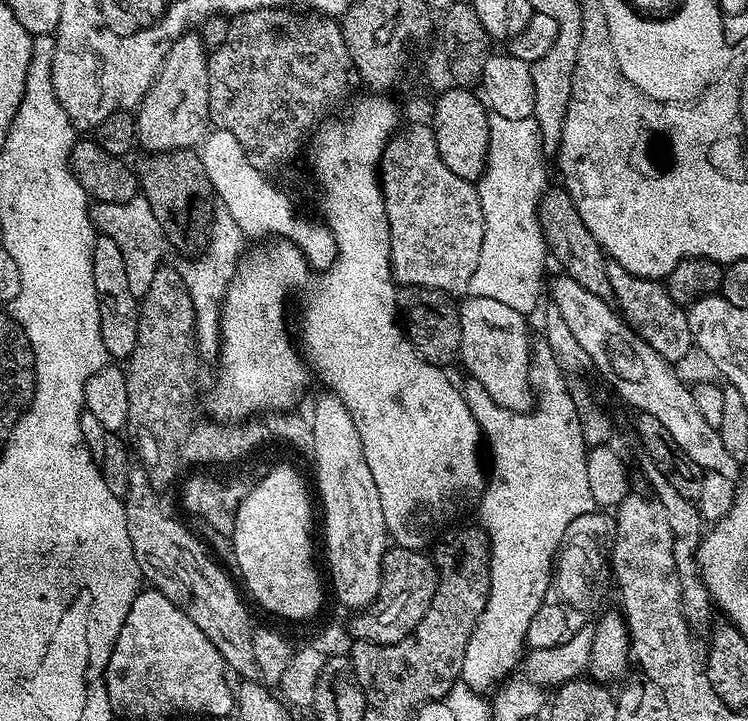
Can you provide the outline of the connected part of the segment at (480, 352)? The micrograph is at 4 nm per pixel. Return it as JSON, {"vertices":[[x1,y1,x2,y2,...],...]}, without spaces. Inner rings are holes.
{"vertices":[[469,295,468,300,459,301,460,343,459,359,471,379,477,380,494,398,494,402,512,412,526,412,533,407,534,393,530,387,530,369,534,347,528,341,528,324,525,313,510,310,503,302,494,298,478,298]]}

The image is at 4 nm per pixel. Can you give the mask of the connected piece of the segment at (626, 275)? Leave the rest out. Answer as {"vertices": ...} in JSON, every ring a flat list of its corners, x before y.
{"vertices":[[609,263,608,273,610,274,610,290,612,291,612,300,620,314,636,333,649,344,661,358,668,361,669,364,679,365,679,360,684,360,688,356,688,351,694,348,694,333,690,330,687,311,681,305,670,298,667,287,661,281,647,280,641,276,635,276,622,266,616,263]]}

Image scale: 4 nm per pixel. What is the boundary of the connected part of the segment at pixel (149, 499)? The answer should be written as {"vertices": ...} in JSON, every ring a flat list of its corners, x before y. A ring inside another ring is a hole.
{"vertices":[[133,466,130,470,130,490,122,498,126,514,126,530,130,534,130,546,134,546,134,558,140,567,140,575,148,580,155,591,160,592,174,606,183,608,184,613,214,642,222,654,225,665,237,677,245,680,257,679,254,662,254,624,248,621,244,609,245,597,241,589,232,585,232,580,204,553,196,536,184,524,164,513,157,489,150,486,143,467],[240,592,241,596,240,597],[236,671,236,672,235,672]]}

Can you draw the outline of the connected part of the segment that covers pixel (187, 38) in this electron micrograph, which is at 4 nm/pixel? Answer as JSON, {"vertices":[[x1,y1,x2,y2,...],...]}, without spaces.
{"vertices":[[195,31,180,36,170,48,158,78,150,86,144,101,138,106,136,139,148,154,173,152,183,148,195,149,210,131,210,82,208,81,209,49,204,49]]}

